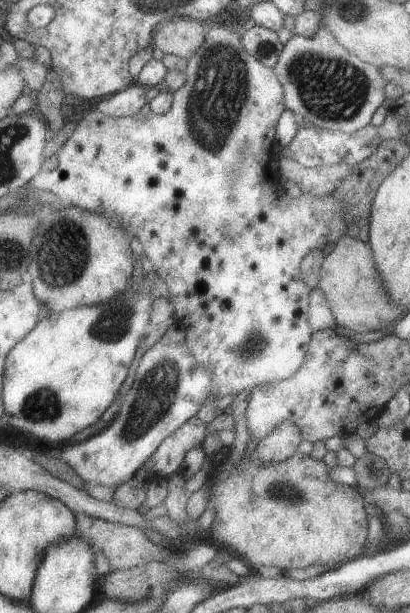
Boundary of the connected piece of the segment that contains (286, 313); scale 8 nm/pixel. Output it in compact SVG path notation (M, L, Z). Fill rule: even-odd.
M218 23L211 24L205 42L186 60L184 70L186 78L181 89L174 93L174 105L167 114L159 115L153 109L146 107L142 112L133 116L113 117L105 115L97 109L89 112L79 123L73 136L59 154L58 167L53 170L44 170L39 173L31 183L31 188L53 193L63 203L71 203L84 211L101 213L113 221L119 221L130 237L135 237L143 246L145 260L160 274L160 278L166 283L170 293L170 301L176 310L176 322L184 332L184 345L193 353L197 362L213 373L210 396L222 398L223 396L239 394L244 389L251 389L263 383L289 379L301 365L312 329L307 323L308 296L310 289L303 283L299 273L299 263L305 253L311 249L321 249L326 252L328 246L337 243L341 235L346 235L347 225L343 221L345 205L341 197L337 195L301 195L288 198L283 191L283 186L277 178L277 169L267 167L267 161L271 159L269 153L278 152L275 140L275 123L285 110L281 85L271 68L264 67L255 57L251 57L241 47L241 37L235 31L223 29Z

